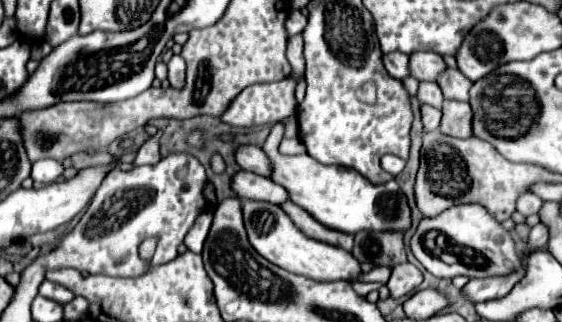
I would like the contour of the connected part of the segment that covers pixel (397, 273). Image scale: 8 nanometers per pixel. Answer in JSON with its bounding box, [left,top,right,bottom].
[387,263,423,297]

